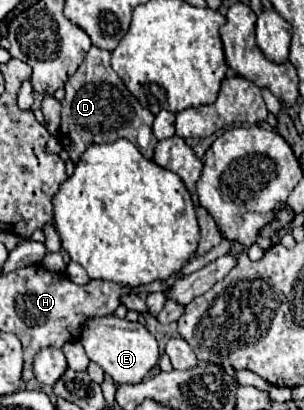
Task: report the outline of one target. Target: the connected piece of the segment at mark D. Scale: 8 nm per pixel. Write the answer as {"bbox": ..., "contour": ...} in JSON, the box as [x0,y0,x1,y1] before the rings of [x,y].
{"bbox":[59,45,153,163],"contour":[[[93,45],[75,75],[69,77],[69,81],[65,83],[67,95],[61,101],[59,139],[61,145],[69,151],[73,163],[79,161],[81,153],[89,147],[89,143],[111,143],[121,137],[135,143],[137,129],[141,125],[153,125],[151,111],[143,109],[139,101],[127,91],[123,81],[111,69],[109,59],[109,51]]]}

